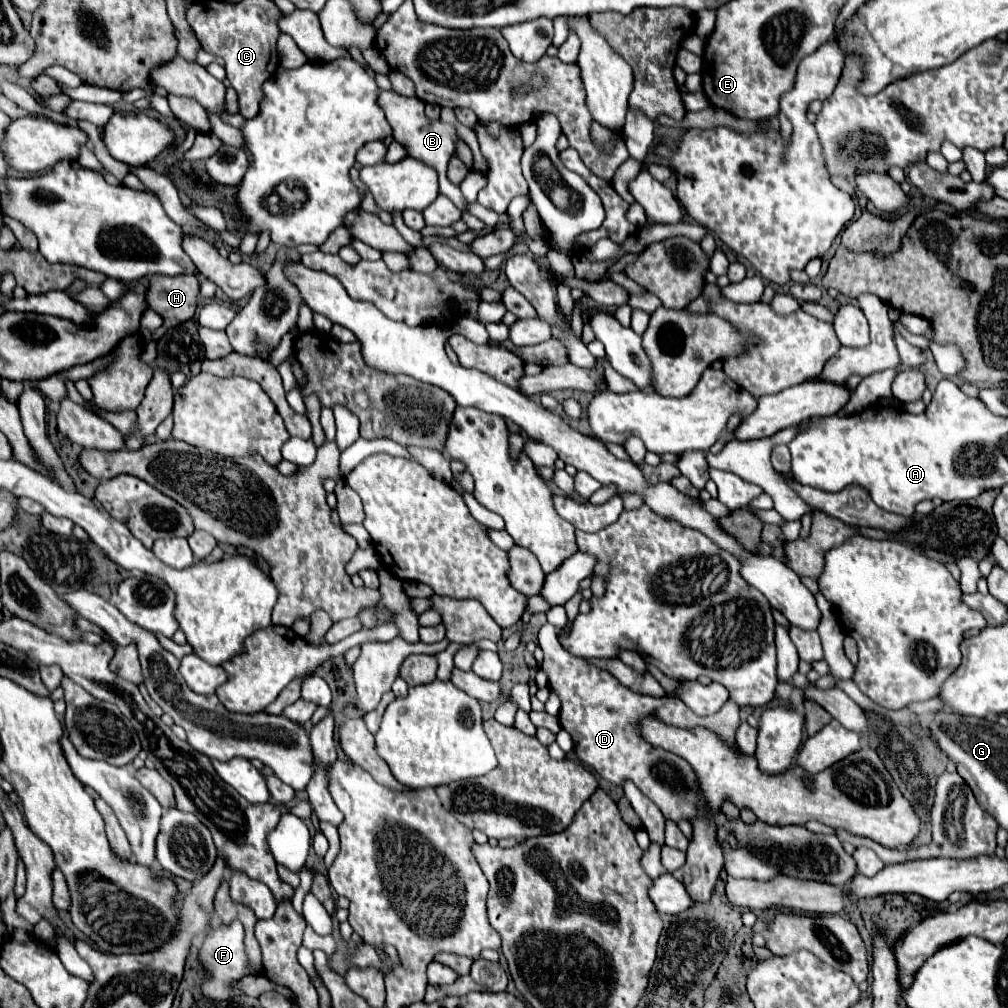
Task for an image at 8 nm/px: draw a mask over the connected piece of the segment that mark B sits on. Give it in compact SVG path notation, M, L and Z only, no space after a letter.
M381 92L381 108L385 110L385 116L393 128L393 140L399 142L409 156L421 160L421 162L429 162L429 166L433 166L439 172L439 190L443 196L447 196L449 200L455 202L455 206L461 212L467 212L467 200L463 198L463 194L447 180L447 164L451 160L451 156L457 150L457 142L461 140L457 128L449 122L439 120L429 120L425 116L425 104L419 98L405 98L399 96L395 92Z

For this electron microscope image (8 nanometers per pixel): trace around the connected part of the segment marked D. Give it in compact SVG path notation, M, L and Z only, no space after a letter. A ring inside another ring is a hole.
M545 624L539 630L539 646L545 652L541 668L549 676L549 688L557 692L561 700L559 722L561 728L571 734L573 752L577 758L615 786L623 786L625 780L631 780L649 800L659 806L667 820L679 822L693 818L693 814L703 814L707 806L701 802L701 794L697 794L697 778L693 778L689 764L667 750L649 746L641 736L637 736L637 722L653 712L653 716L669 722L671 726L705 726L715 734L721 734L721 738L733 738L741 722L739 704L729 698L719 712L711 716L697 716L683 702L677 702L677 698L649 698L643 694L633 694L631 690L625 690L611 674L605 674L605 670L585 666L583 658L573 658L567 654L567 650L561 650L555 634L557 628L551 624Z

